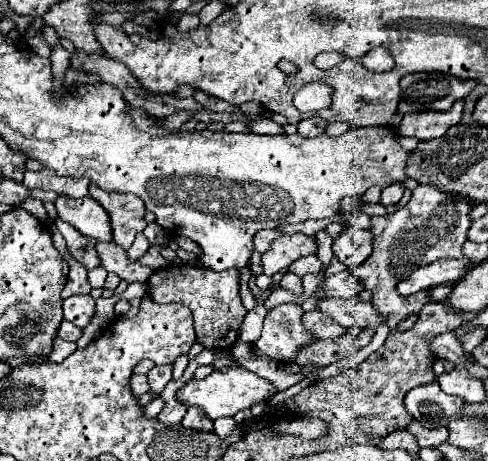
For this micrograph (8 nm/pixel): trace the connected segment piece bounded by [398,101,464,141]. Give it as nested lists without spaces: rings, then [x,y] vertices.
[[[456,101],[450,111],[414,111],[402,117],[398,125],[400,135],[410,135],[420,141],[442,137],[462,117],[464,101]]]

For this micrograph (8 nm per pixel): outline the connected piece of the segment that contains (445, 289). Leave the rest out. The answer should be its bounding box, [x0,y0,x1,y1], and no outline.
[430,285,451,303]

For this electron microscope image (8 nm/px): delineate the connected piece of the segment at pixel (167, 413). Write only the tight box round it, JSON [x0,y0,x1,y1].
[156,371,192,425]

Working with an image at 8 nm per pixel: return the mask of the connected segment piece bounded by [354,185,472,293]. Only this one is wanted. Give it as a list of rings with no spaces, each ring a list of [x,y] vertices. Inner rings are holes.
[[[418,185],[412,191],[412,199],[400,211],[394,211],[384,217],[372,217],[372,235],[374,249],[372,255],[354,271],[354,275],[364,283],[372,293],[374,289],[396,289],[400,279],[406,279],[418,267],[434,263],[436,259],[460,259],[462,245],[468,239],[466,231],[470,227],[468,213],[472,205],[468,199],[442,193],[432,185]]]

